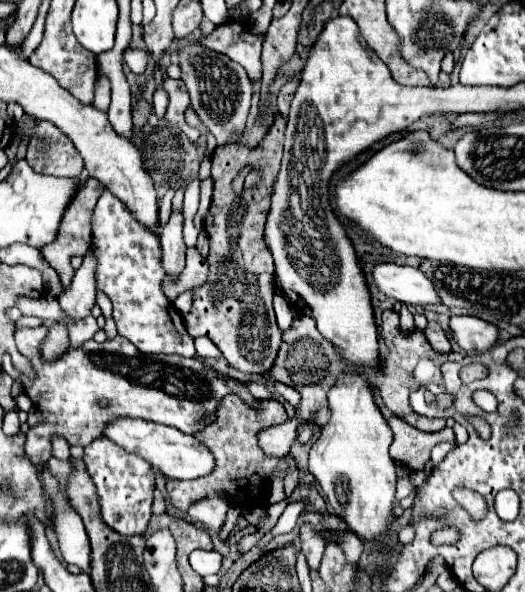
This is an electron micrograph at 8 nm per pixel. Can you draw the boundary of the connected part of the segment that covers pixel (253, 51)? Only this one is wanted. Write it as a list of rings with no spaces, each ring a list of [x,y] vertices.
[[[229,20],[225,26],[217,26],[211,34],[195,40],[195,44],[227,54],[231,60],[239,62],[253,82],[259,82],[263,76],[261,64],[263,42],[265,34],[251,34],[249,22],[233,22],[233,20]]]

